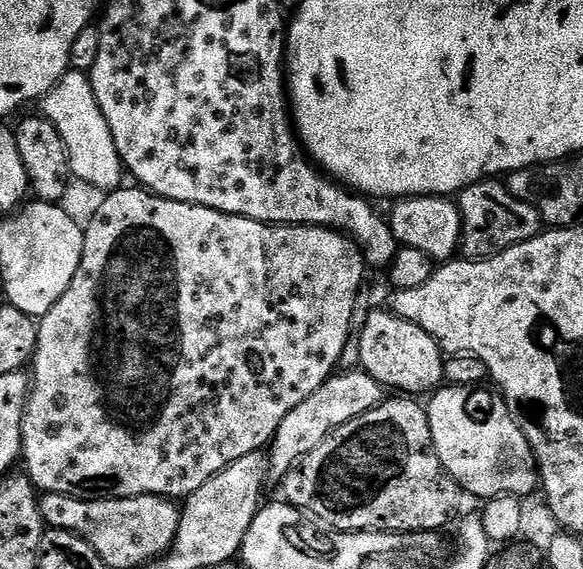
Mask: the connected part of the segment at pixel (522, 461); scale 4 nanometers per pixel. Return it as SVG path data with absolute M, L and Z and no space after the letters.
M445 384L428 399L433 447L443 468L466 495L474 494L480 500L501 498L504 494L524 496L536 491L537 457L513 419L509 403L492 389L481 389L485 388Z

